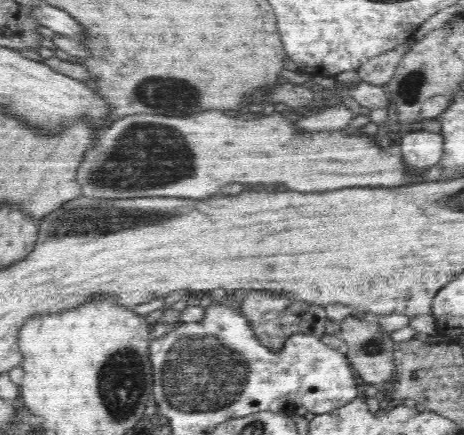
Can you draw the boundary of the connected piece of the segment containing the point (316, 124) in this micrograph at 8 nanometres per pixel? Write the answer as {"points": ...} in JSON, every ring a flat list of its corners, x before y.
{"points":[[340,99,337,105,325,107,310,117,302,117,296,125,303,133,334,133,346,130,352,119,356,119,356,115]]}

